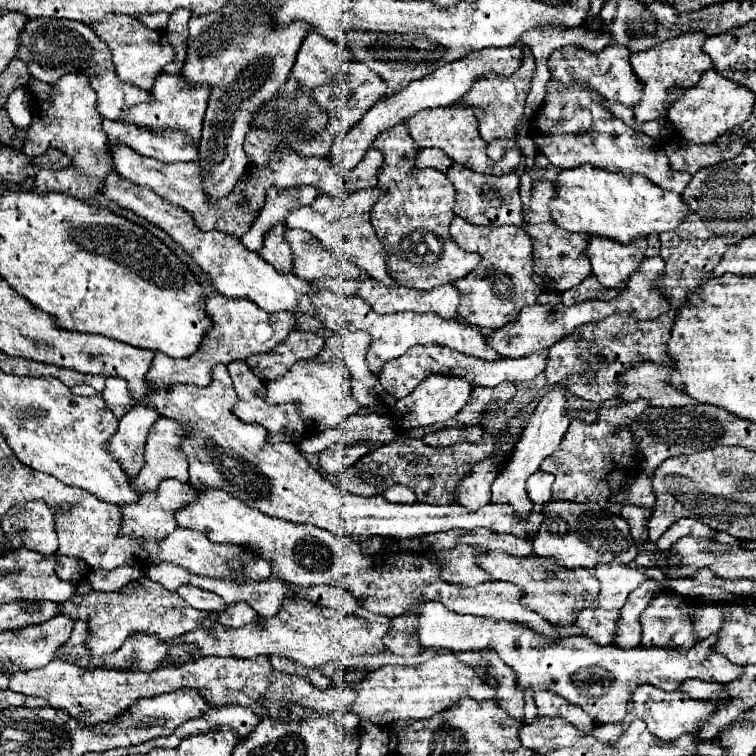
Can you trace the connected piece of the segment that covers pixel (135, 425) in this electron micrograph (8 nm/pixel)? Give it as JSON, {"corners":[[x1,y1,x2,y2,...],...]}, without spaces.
{"corners":[[135,402,133,408,119,420,119,428,113,438,105,442,105,450,113,454,129,480,133,480,145,464,145,440,159,418,161,414,147,402]]}

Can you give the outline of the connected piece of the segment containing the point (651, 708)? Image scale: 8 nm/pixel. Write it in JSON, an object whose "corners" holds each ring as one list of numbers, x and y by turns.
{"corners":[[637,686,633,694,633,710,629,714,641,716,647,722,651,734,655,734,663,742,677,740,681,734,693,734,697,724,705,720,713,710,709,700,695,700,685,692,663,692,655,686]]}

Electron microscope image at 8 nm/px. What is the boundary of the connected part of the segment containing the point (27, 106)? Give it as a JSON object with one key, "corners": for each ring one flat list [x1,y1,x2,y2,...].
{"corners":[[17,88,9,100,7,100,7,112,9,112,9,118,13,122,15,128,27,128,31,124,31,104,33,104,33,98,29,94,27,88]]}

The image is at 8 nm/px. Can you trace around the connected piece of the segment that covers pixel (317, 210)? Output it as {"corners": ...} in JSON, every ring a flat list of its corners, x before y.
{"corners":[[377,186,371,190,357,190,345,198,335,198,335,196,325,196,319,194,313,204,309,206,301,206,297,210,291,210,287,214,287,228,299,228,309,232,311,236,315,236,325,250,337,254,339,258,353,262,355,266,363,268,371,278,379,280,385,286,397,286,397,282,393,282,393,278,389,278,387,270,385,270,385,246,381,246,381,242,375,236,375,230,371,226,371,208,375,206,375,202,379,200,379,196,385,194,385,188]]}

